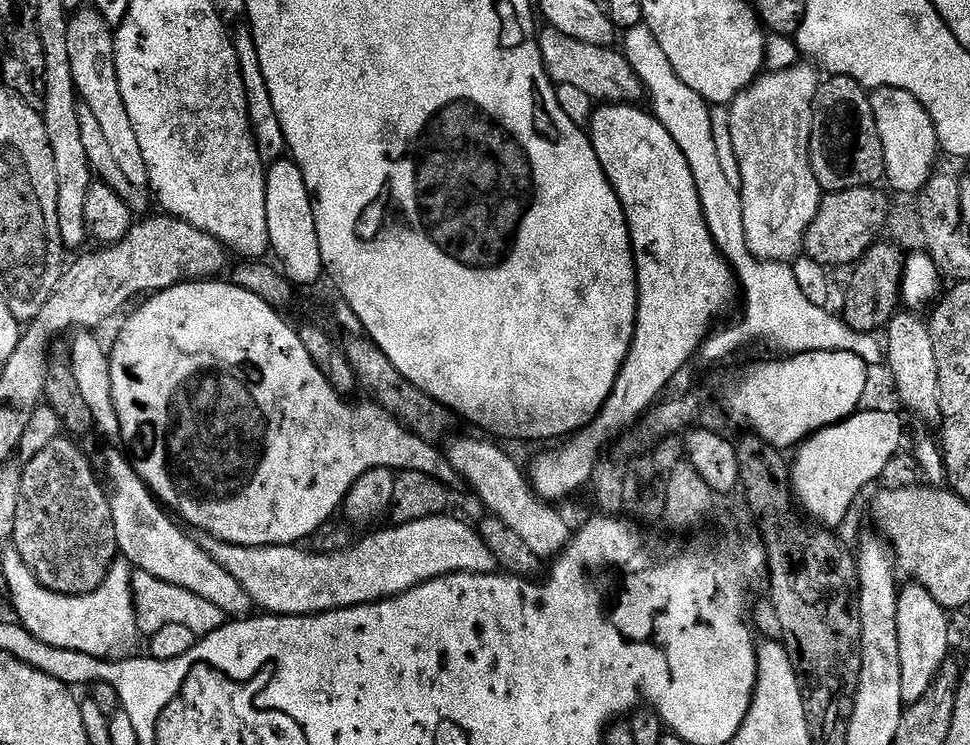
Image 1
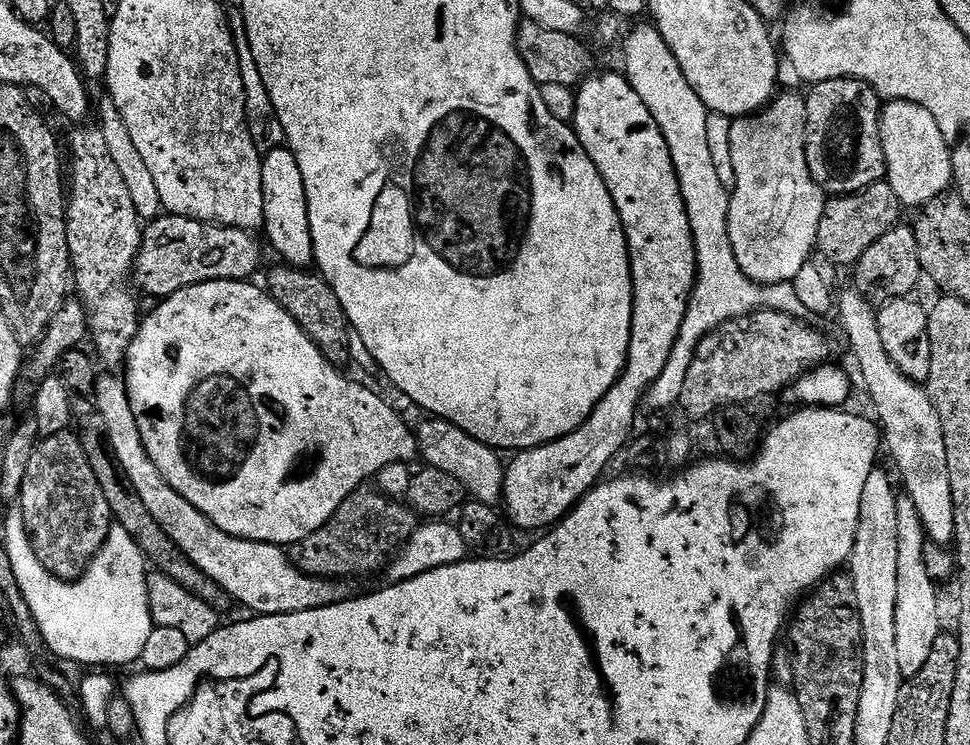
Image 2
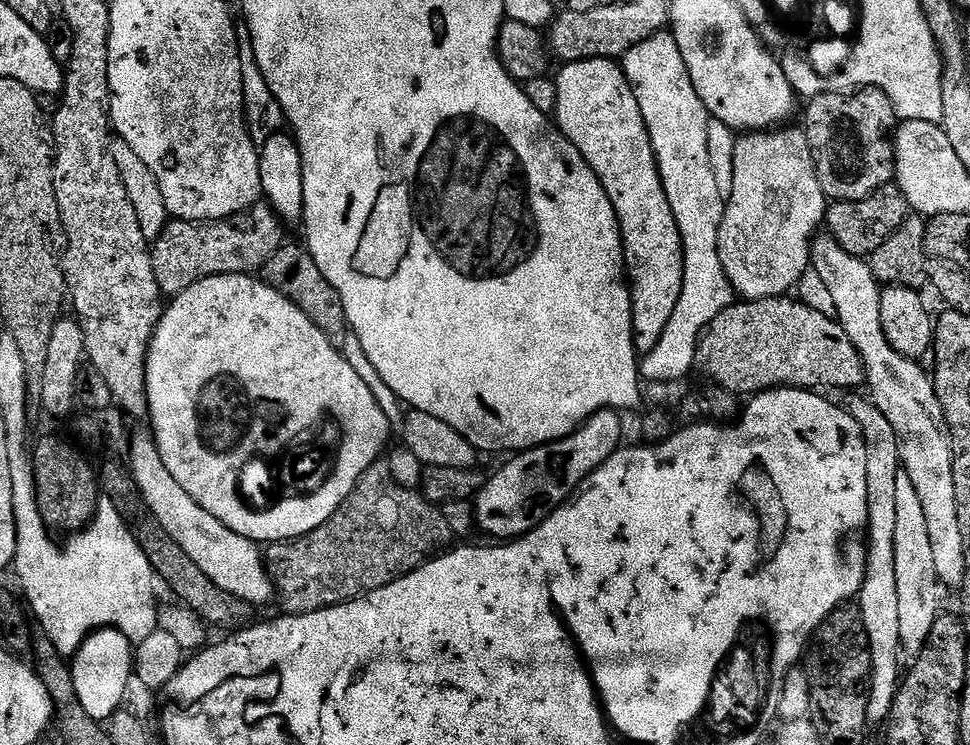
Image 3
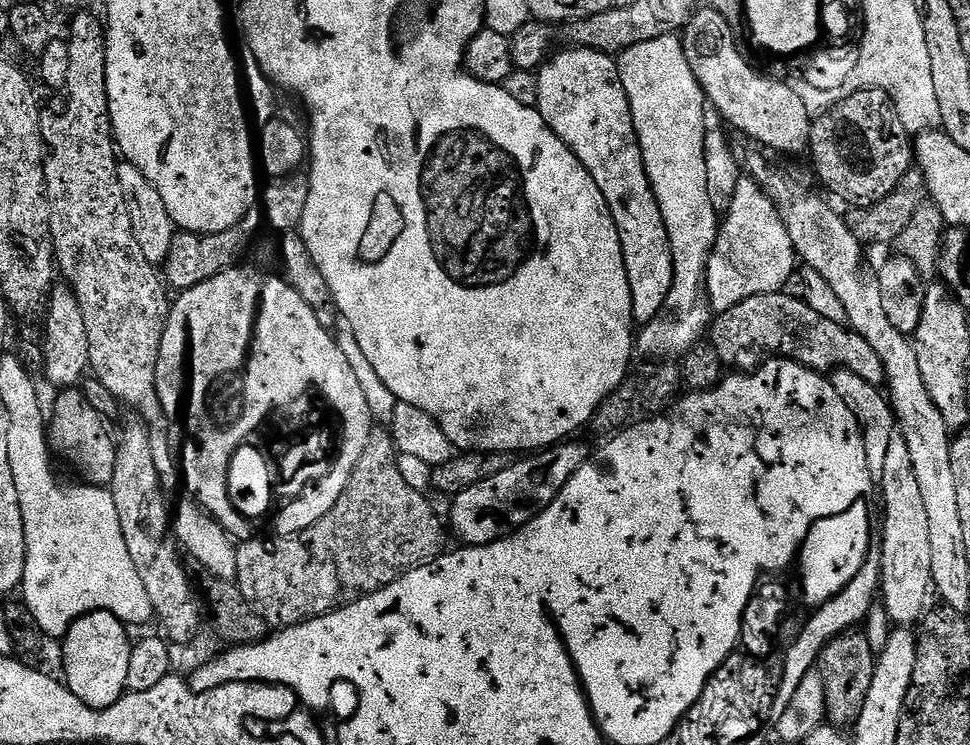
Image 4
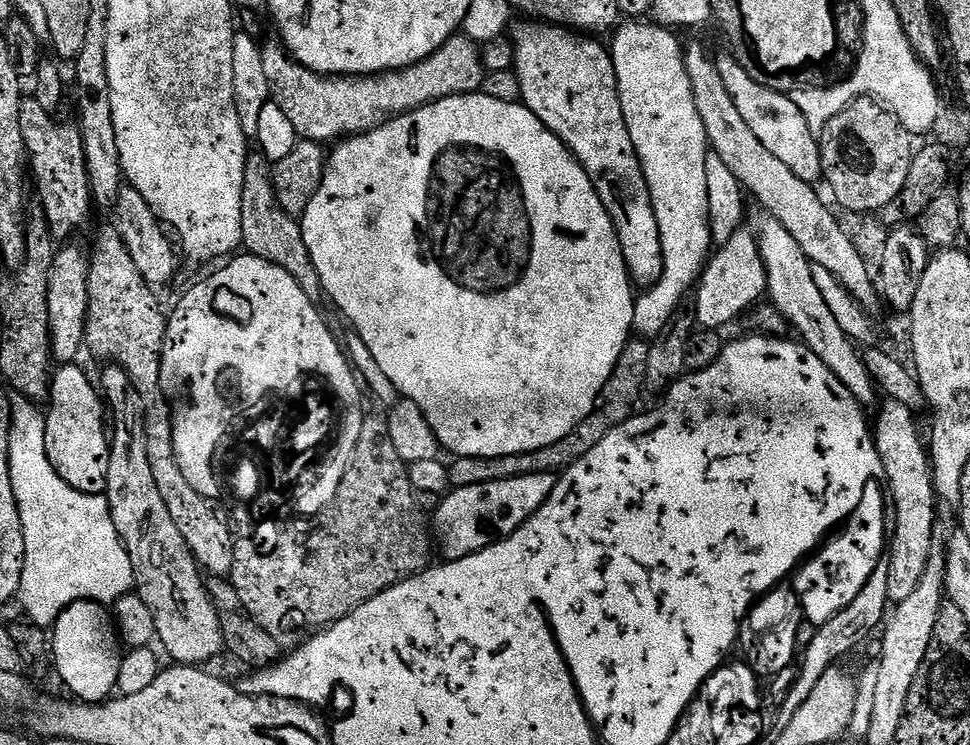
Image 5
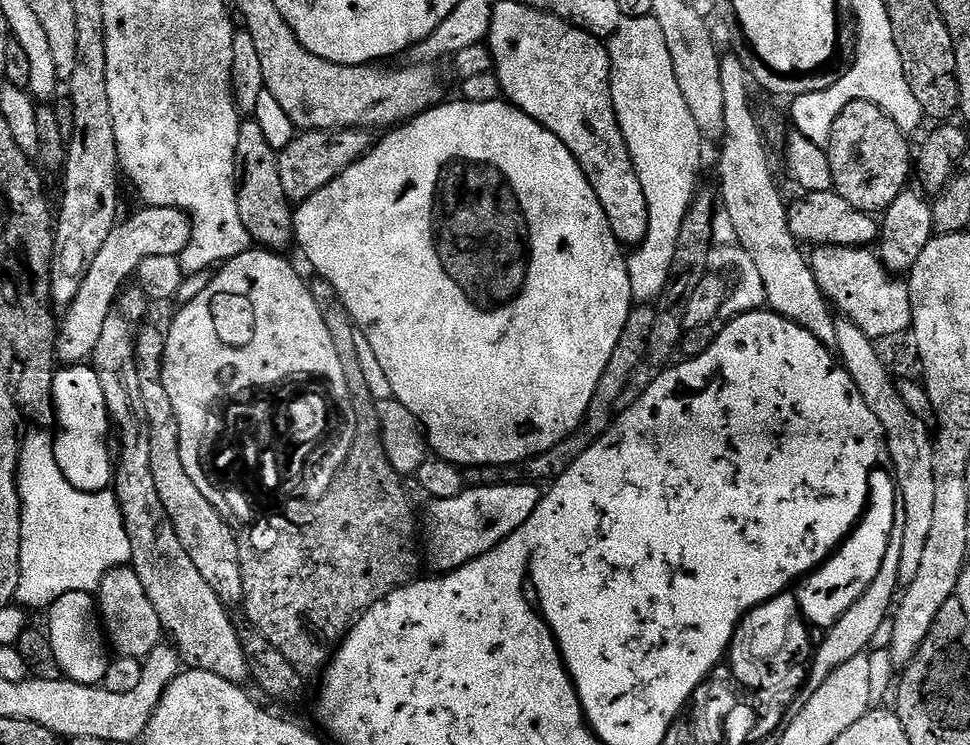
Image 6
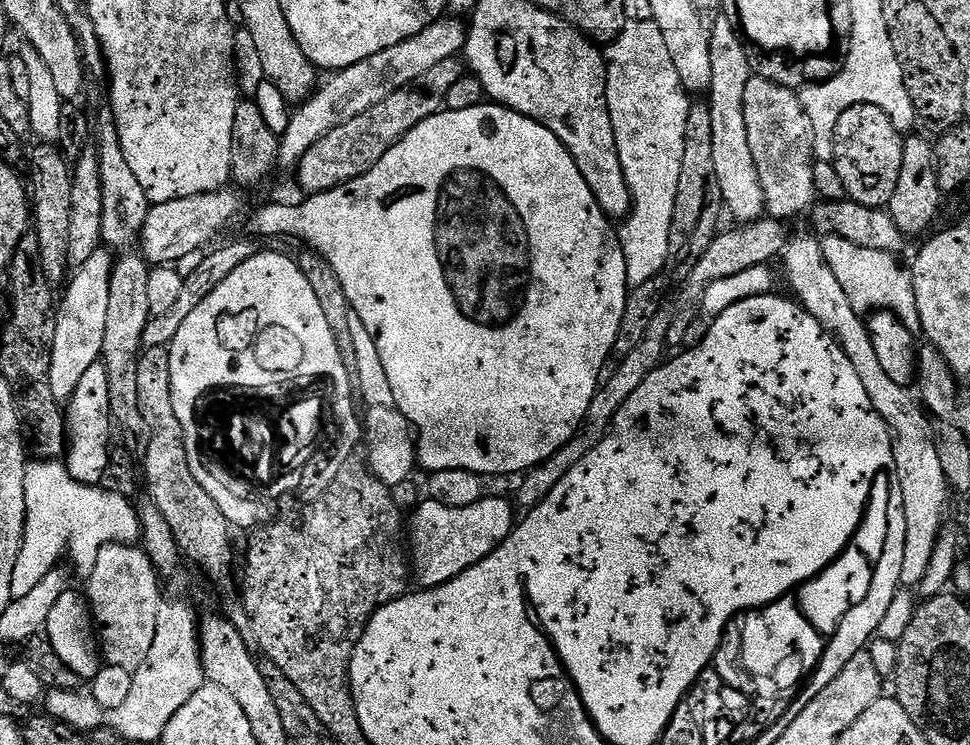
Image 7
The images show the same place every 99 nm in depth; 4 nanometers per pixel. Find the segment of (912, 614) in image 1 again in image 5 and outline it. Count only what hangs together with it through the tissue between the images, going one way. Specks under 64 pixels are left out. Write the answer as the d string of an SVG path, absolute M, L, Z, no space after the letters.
M881 399L878 404L880 413L874 416L874 439L876 449L882 458L886 492L896 503L896 525L890 528L890 558L887 589L889 601L899 602L910 598L922 573L926 570L926 558L930 558L932 530L938 515L936 491L932 485L932 466L930 452L920 441L920 432L916 429L917 417L902 402Z

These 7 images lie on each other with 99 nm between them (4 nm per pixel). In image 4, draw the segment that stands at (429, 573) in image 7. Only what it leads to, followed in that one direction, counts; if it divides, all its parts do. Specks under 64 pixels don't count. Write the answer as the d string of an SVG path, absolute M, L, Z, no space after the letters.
M561 442L547 450L541 450L513 459L498 474L462 490L452 502L450 528L461 536L468 546L492 544L503 536L510 536L516 529L530 522L544 508L558 498L562 486L574 478L577 470L590 459L590 451L584 444Z

